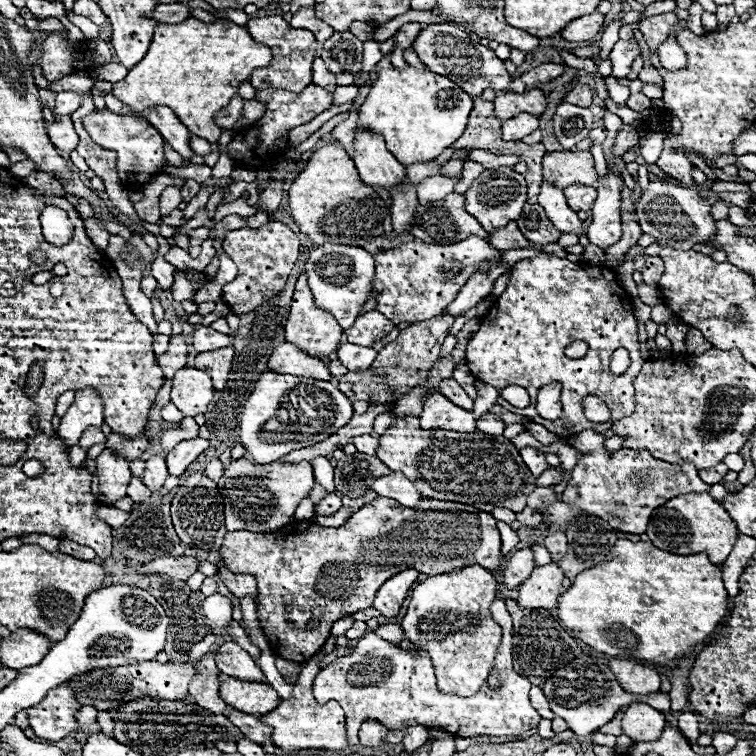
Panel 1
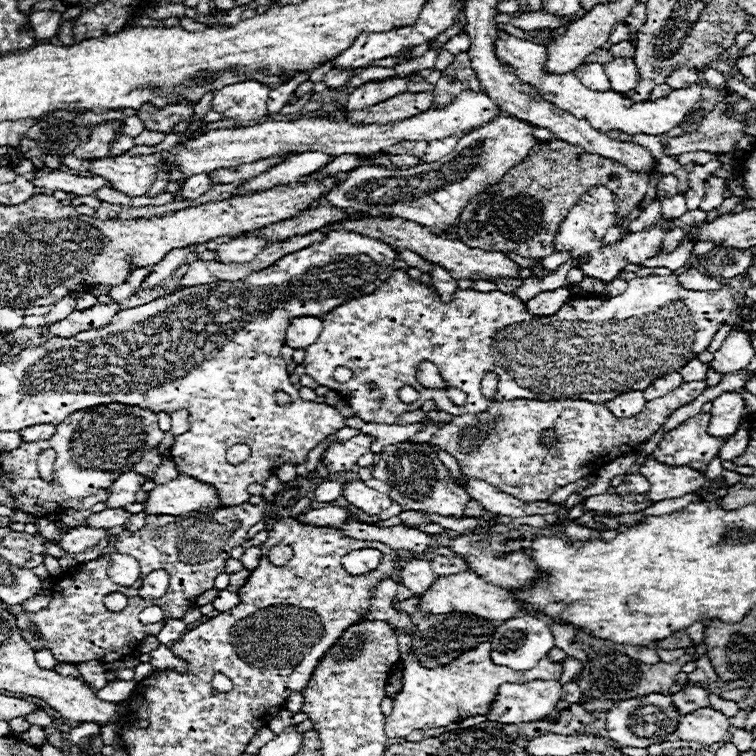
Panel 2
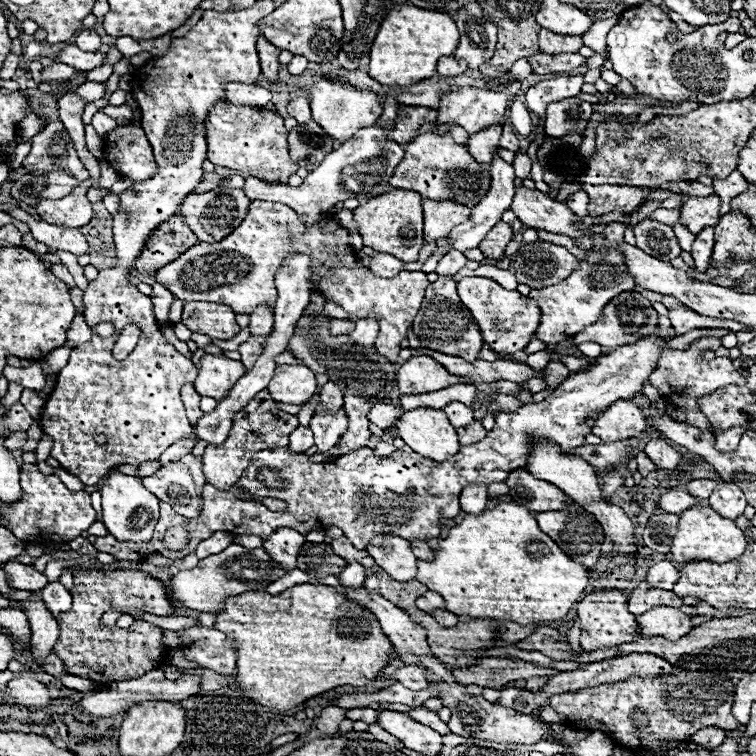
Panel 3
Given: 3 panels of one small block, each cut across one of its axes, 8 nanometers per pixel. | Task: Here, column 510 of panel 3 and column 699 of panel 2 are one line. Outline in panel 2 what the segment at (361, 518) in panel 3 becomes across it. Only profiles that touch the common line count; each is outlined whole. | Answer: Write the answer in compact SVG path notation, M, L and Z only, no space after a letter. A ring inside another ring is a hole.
M700 412L678 428L666 432L650 456L668 466L690 466L698 472L706 472L708 462L718 456L718 448L724 444L706 434L708 420L708 412Z

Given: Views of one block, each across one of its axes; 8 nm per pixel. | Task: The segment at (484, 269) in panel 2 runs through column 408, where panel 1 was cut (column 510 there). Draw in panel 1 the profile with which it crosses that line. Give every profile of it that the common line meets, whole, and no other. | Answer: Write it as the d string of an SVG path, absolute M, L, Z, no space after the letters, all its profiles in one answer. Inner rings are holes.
M510 222L504 228L492 232L488 242L492 244L492 248L500 248L500 252L514 250L514 248L528 248L530 246L528 240L524 238L524 234L516 228L516 222Z

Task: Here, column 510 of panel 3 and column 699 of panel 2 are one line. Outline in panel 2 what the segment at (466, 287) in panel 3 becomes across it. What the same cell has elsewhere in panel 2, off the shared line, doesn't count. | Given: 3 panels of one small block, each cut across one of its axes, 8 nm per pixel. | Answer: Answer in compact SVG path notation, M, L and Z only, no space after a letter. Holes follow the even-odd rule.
M396 268L396 272L392 272L390 280L386 280L386 284L382 284L382 288L378 288L378 292L372 292L370 296L360 296L358 300L350 300L346 304L342 304L340 308L334 308L330 310L326 316L322 316L322 332L318 336L318 340L314 344L310 344L306 348L306 358L304 358L304 368L306 368L306 374L312 376L320 386L326 386L334 392L338 392L340 396L346 398L346 402L352 406L352 410L356 412L356 416L360 416L364 422L380 422L380 424L394 424L396 418L404 412L412 412L412 410L420 410L422 404L426 400L434 400L436 402L436 408L442 410L442 412L448 412L452 416L462 416L462 414L478 414L478 412L486 412L486 408L490 406L490 402L502 402L502 400L514 400L514 398L528 398L528 400L590 400L590 402L608 402L624 392L630 392L630 390L644 390L646 386L650 386L654 380L662 378L664 374L670 374L670 372L680 372L680 368L684 364L688 364L690 360L694 360L698 354L702 354L710 340L714 338L714 334L720 330L720 326L730 318L730 314L736 310L736 300L732 296L732 292L728 288L722 288L722 290L686 290L678 284L676 276L656 276L656 274L650 274L650 276L642 276L642 278L632 278L628 280L628 288L614 296L614 298L570 298L554 316L534 316L528 312L526 304L514 296L514 294L506 294L506 292L478 292L478 290L456 290L454 298L450 302L442 302L438 292L432 288L432 286L426 286L424 282L420 280L412 280L408 276L406 270L400 270ZM620 320L620 322L618 322ZM424 360L430 360L434 362L438 368L440 368L440 374L442 374L442 380L446 382L446 390L448 388L458 388L462 392L468 394L468 400L466 400L466 406L454 406L448 396L446 396L446 390L430 390L430 388L424 388L418 384L416 380L416 368L424 362ZM554 360L564 360L564 362L554 362ZM576 360L580 360L580 364L574 364ZM338 366L348 366L354 376L346 382L346 384L340 384L334 380L332 372L334 368ZM486 372L496 372L498 376L498 388L496 388L496 396L490 400L482 394L482 378ZM368 382L374 382L376 388L370 392L368 390ZM402 386L412 386L414 390L420 392L420 400L414 402L414 404L402 404L398 400L398 390Z

